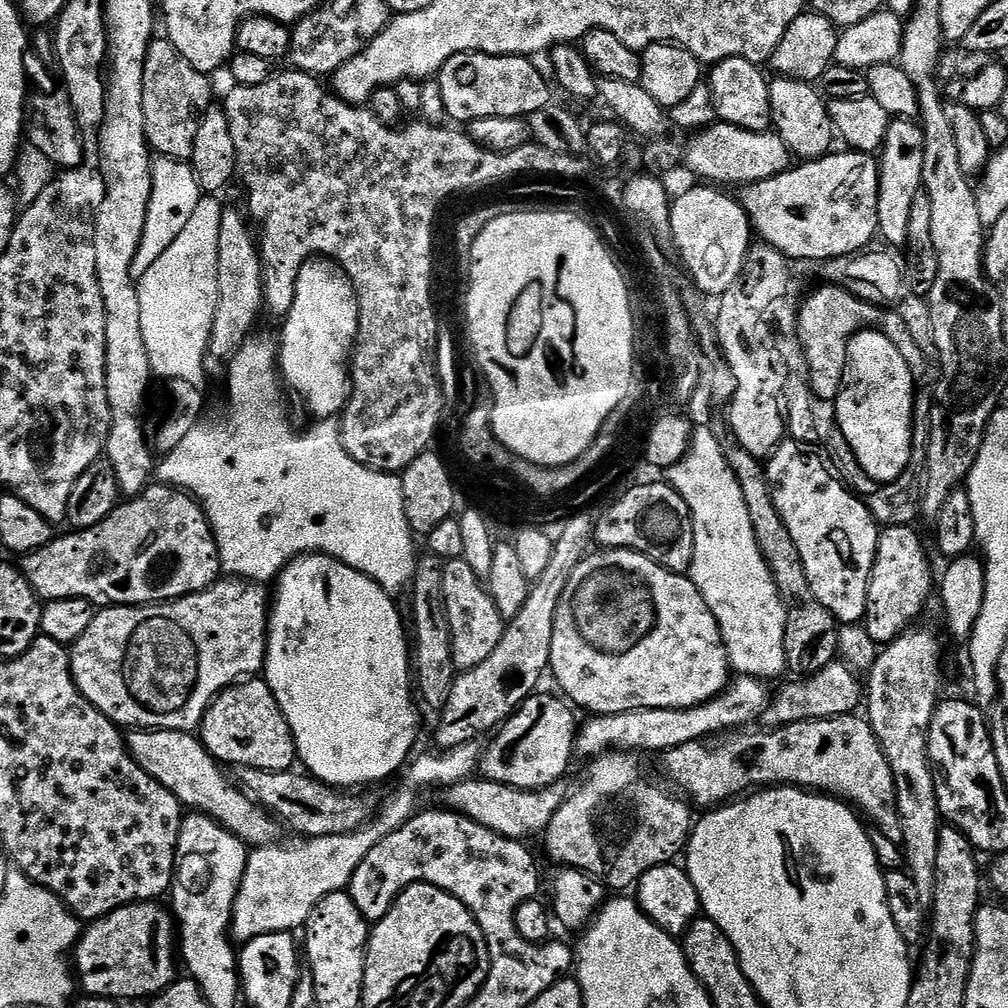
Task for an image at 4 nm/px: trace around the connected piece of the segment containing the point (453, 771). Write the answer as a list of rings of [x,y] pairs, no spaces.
[[[479,743],[463,744],[443,750],[429,750],[424,756],[417,756],[407,765],[403,773],[404,781],[400,784],[400,789],[389,798],[383,801],[382,807],[373,815],[367,824],[363,824],[358,830],[348,834],[334,834],[333,836],[314,836],[305,839],[300,844],[292,844],[289,848],[285,846],[273,846],[270,848],[255,849],[248,857],[248,865],[242,878],[242,886],[238,890],[236,906],[232,911],[232,935],[237,941],[247,942],[258,938],[262,934],[274,934],[275,932],[292,932],[296,928],[303,929],[307,925],[310,914],[326,894],[343,892],[347,889],[352,880],[354,870],[362,866],[362,858],[382,842],[394,830],[398,830],[408,820],[416,815],[420,804],[420,792],[427,788],[437,788],[443,790],[449,788],[451,784],[457,784],[463,780],[473,779],[477,771],[482,755],[482,748]]]

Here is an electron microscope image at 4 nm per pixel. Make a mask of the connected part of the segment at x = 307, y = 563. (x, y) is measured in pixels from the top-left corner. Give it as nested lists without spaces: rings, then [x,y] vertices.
[[[319,554],[297,556],[291,560],[280,573],[274,587],[276,592],[274,588],[274,599],[270,604],[268,618],[268,659],[264,662],[262,676],[268,681],[270,690],[290,726],[292,737],[296,740],[299,763],[304,763],[303,767],[323,784],[331,784],[333,788],[341,790],[356,790],[359,789],[356,788],[359,784],[376,784],[379,780],[390,779],[396,771],[399,773],[409,763],[416,734],[422,728],[419,718],[416,717],[417,701],[414,699],[414,668],[410,663],[410,640],[409,637],[408,640],[404,637],[406,624],[405,621],[404,624],[400,621],[400,612],[396,609],[397,601],[382,591],[369,576],[362,575],[358,570],[343,564],[341,560],[335,560],[333,556]]]

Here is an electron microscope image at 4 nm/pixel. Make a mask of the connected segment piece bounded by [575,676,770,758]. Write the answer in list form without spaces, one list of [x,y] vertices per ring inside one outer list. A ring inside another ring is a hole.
[[[736,676],[719,696],[715,696],[710,702],[699,704],[697,708],[643,708],[633,712],[610,714],[609,716],[593,715],[588,718],[585,724],[583,721],[582,727],[579,729],[576,738],[575,755],[577,757],[588,756],[587,758],[595,758],[614,751],[635,752],[637,754],[657,752],[657,754],[663,754],[674,746],[686,746],[686,742],[707,741],[717,734],[728,734],[733,730],[743,729],[745,726],[751,725],[748,724],[751,720],[759,721],[763,717],[764,711],[766,711],[770,703],[770,690],[768,694],[768,688],[769,685],[763,680],[755,680],[752,676]]]

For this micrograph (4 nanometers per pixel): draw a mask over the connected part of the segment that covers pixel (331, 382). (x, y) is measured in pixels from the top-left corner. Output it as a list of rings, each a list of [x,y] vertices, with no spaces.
[[[313,258],[300,267],[294,306],[283,324],[284,338],[278,351],[283,383],[300,395],[301,402],[316,418],[339,417],[352,394],[350,361],[360,329],[360,311],[356,288],[336,261]]]

